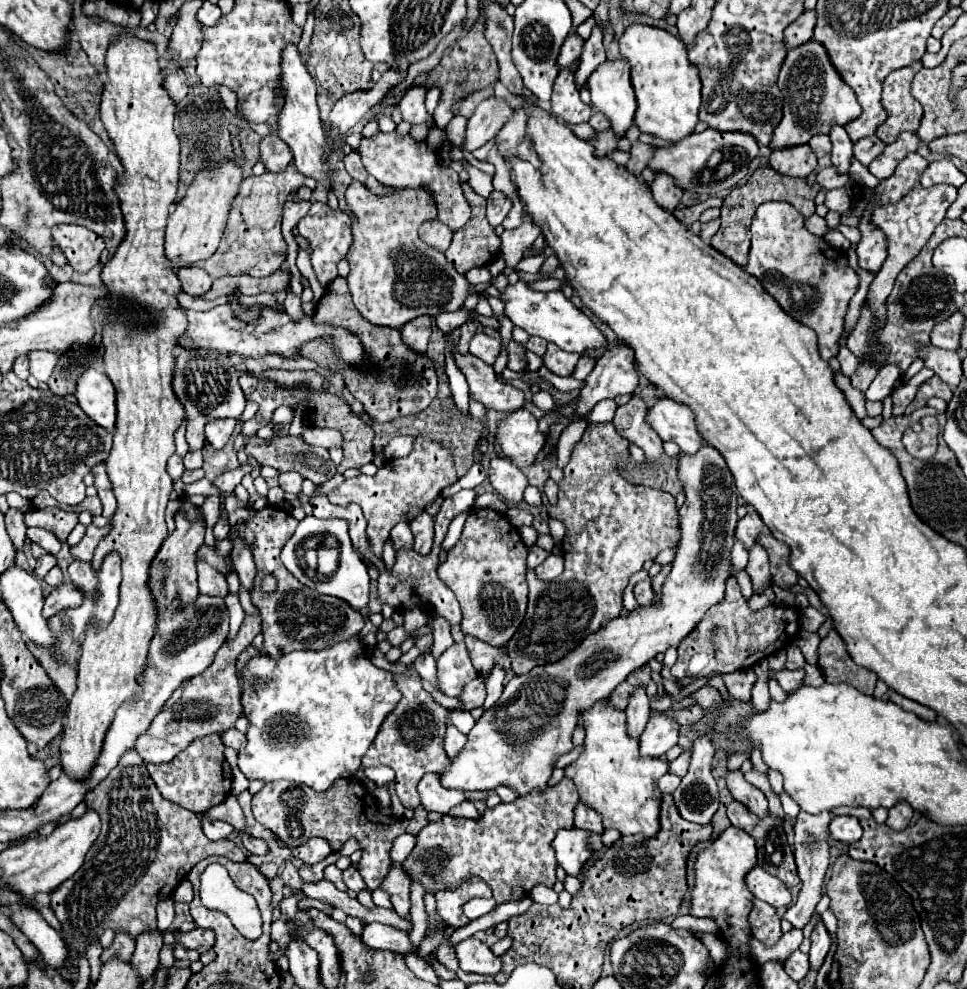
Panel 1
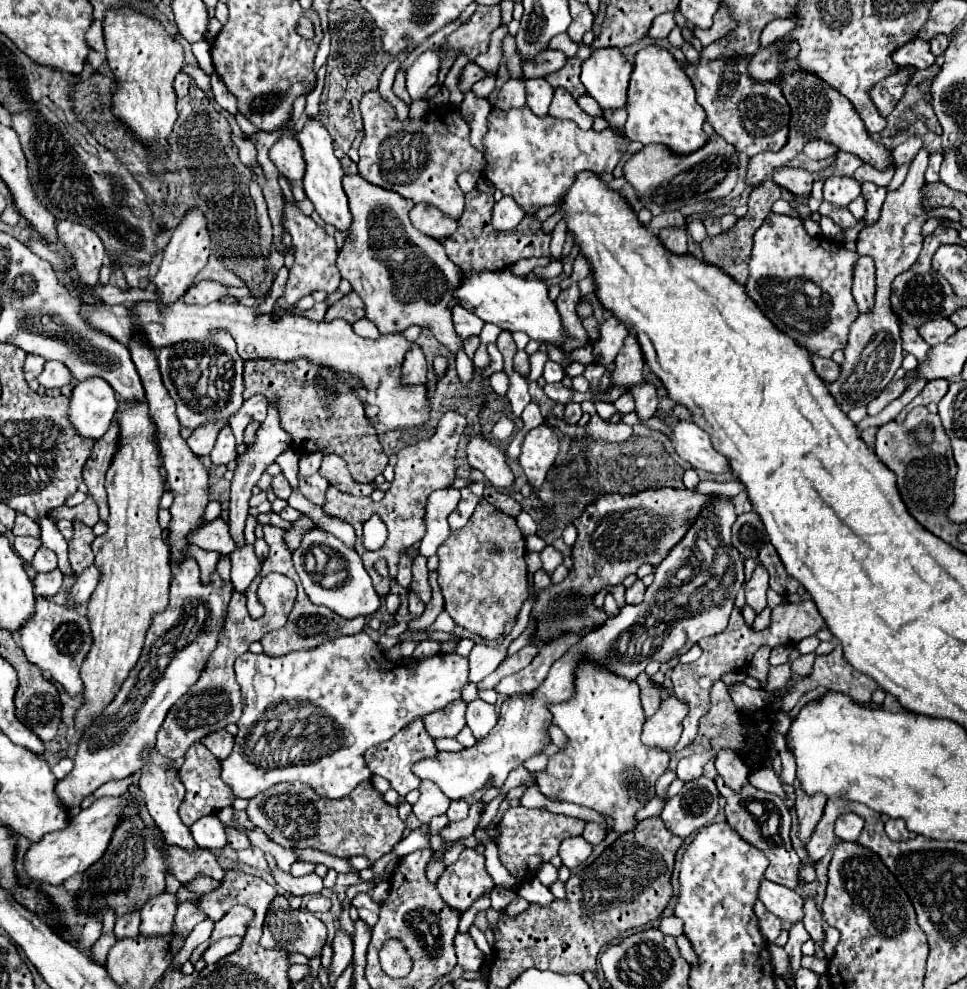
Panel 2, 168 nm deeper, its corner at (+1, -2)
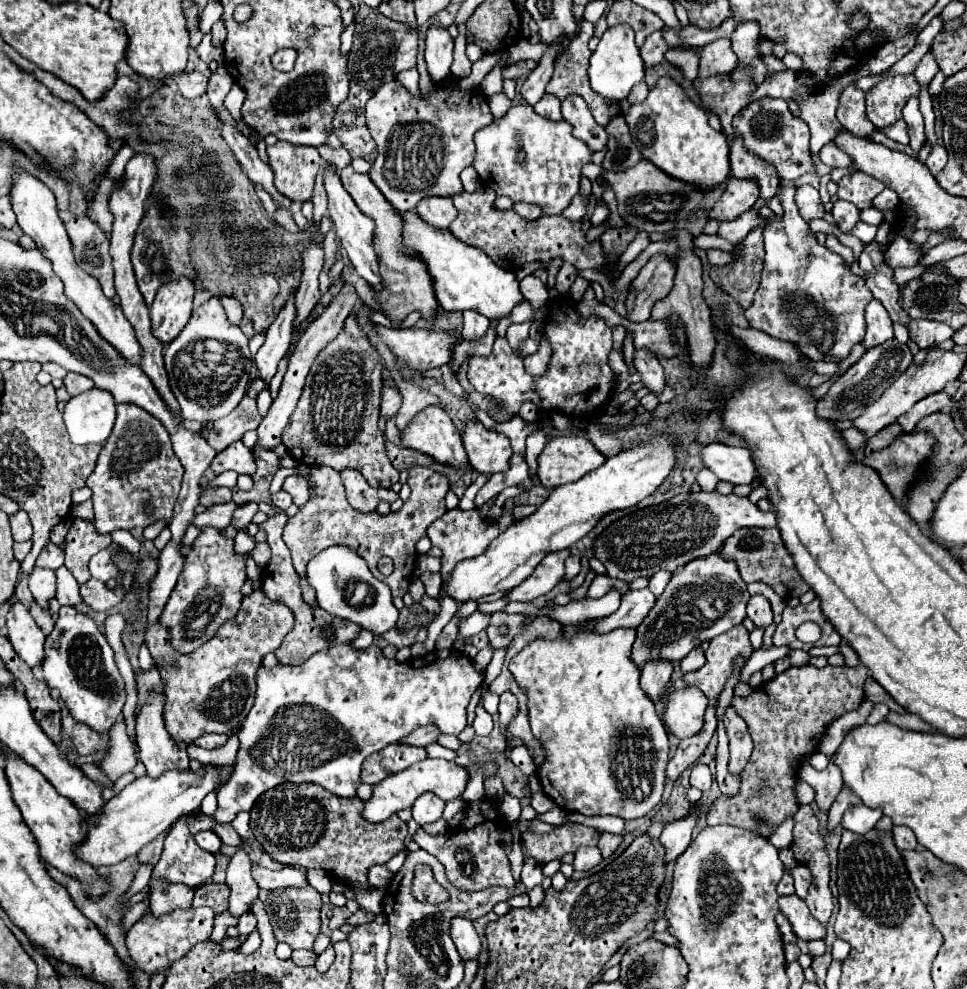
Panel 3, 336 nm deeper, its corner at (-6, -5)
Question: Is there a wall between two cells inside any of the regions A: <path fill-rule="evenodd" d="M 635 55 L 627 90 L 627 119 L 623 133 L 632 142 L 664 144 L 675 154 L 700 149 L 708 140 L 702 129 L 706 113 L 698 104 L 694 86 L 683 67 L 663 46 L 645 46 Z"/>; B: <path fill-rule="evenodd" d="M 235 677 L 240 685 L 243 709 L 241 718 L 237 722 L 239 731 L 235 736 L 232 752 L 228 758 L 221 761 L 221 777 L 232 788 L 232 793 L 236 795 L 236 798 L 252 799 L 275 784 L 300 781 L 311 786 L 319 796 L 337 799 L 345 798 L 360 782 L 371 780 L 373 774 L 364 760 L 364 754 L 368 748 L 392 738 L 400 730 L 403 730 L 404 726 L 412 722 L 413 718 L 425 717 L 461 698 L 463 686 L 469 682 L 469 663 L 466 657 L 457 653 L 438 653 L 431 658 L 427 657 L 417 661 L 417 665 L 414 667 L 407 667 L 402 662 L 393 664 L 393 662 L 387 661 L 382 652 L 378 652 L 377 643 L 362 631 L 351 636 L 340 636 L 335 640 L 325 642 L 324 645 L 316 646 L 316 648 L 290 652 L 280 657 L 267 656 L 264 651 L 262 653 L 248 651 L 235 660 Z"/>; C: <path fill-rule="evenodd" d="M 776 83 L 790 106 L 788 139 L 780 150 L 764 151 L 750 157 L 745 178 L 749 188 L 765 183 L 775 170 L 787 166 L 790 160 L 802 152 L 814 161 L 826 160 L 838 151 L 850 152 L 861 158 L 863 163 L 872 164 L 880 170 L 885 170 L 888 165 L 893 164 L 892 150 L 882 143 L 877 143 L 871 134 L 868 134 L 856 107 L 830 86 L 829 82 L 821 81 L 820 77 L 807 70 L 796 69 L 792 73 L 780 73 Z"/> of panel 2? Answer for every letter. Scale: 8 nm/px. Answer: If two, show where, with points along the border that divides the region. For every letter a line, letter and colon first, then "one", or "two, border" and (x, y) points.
A: one
B: one
C: two, border (839, 150), (828, 141), (816, 139), (810, 141), (802, 149), (803, 151)

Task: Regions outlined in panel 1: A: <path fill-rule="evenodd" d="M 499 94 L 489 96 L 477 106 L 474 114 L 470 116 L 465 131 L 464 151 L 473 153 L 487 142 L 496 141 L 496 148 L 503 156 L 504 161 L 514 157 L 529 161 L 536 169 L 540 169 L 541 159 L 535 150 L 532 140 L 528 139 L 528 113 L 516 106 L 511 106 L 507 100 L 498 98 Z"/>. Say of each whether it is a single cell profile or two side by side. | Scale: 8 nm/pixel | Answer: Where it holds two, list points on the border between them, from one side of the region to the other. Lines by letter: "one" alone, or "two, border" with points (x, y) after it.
A: two, border (515, 107), (510, 117), (496, 131), (494, 139)

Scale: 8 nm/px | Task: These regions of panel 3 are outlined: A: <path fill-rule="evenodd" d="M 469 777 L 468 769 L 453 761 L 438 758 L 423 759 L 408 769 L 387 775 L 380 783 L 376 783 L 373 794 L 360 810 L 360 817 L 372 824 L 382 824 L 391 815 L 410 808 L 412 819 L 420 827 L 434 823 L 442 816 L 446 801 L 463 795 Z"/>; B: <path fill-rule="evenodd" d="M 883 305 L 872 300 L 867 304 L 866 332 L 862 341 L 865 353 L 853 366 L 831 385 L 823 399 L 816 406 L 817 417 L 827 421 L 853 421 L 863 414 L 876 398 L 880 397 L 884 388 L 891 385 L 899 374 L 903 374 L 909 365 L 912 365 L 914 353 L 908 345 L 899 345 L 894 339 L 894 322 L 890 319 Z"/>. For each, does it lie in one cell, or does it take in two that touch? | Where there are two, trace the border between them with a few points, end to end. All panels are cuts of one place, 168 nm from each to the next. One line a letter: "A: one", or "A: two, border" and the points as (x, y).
A: two, border (445, 802), (428, 791), (420, 795), (410, 808)
B: two, border (893, 339), (875, 345), (865, 351)

